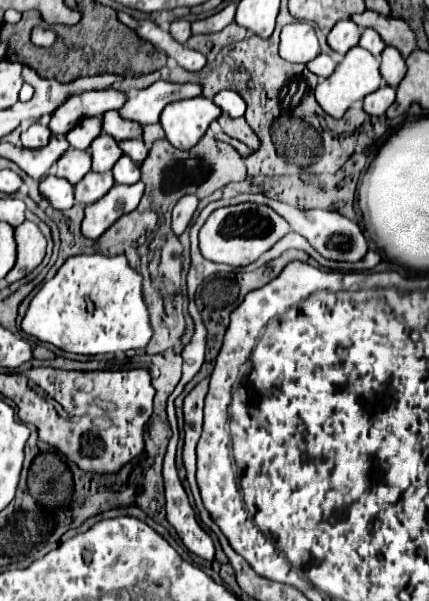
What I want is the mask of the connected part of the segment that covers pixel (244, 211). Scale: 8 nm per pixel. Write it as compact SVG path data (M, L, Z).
M240 203L216 209L200 229L198 239L200 239L200 251L206 259L214 263L244 267L256 261L270 247L274 247L286 233L290 233L288 221L282 219L272 207L258 203Z

